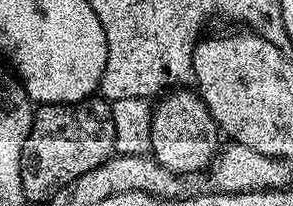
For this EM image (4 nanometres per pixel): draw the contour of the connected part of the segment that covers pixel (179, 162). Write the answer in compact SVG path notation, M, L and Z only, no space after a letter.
M175 87L157 98L151 115L151 149L154 160L173 173L205 171L220 152L220 130L202 98L190 87Z

